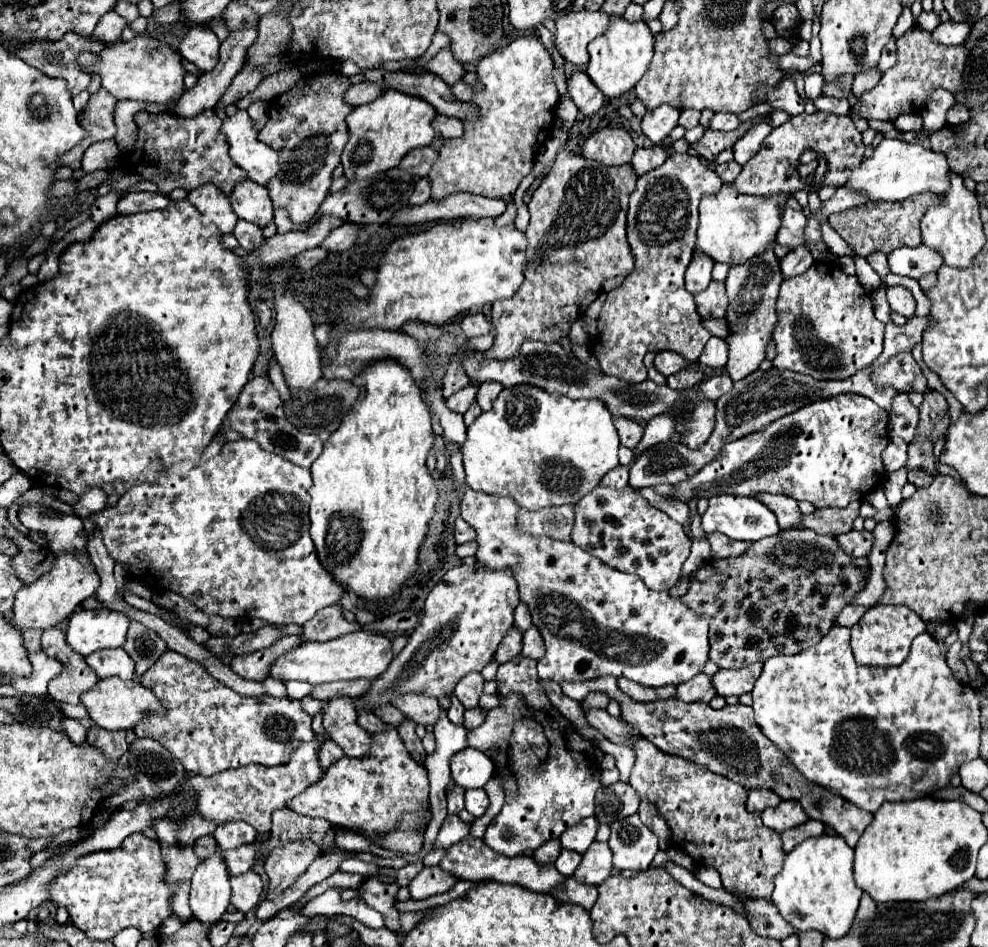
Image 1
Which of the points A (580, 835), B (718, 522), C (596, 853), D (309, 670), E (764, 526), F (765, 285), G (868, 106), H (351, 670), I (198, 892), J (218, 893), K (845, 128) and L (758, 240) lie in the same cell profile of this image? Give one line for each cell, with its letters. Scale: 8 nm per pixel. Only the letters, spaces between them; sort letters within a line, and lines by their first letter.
A
B E
C
D H
F
G
I J
K
L

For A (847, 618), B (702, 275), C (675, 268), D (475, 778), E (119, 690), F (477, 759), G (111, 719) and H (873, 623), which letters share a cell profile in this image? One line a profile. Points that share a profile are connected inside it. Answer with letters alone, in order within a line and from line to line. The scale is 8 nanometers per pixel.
A
B
C
D F
E G
H

